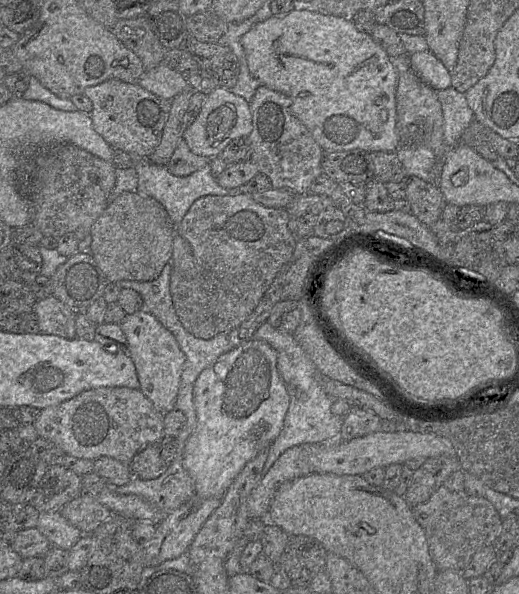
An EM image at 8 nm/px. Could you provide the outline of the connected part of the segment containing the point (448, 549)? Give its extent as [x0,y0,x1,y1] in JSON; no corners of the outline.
[412,485,503,572]

